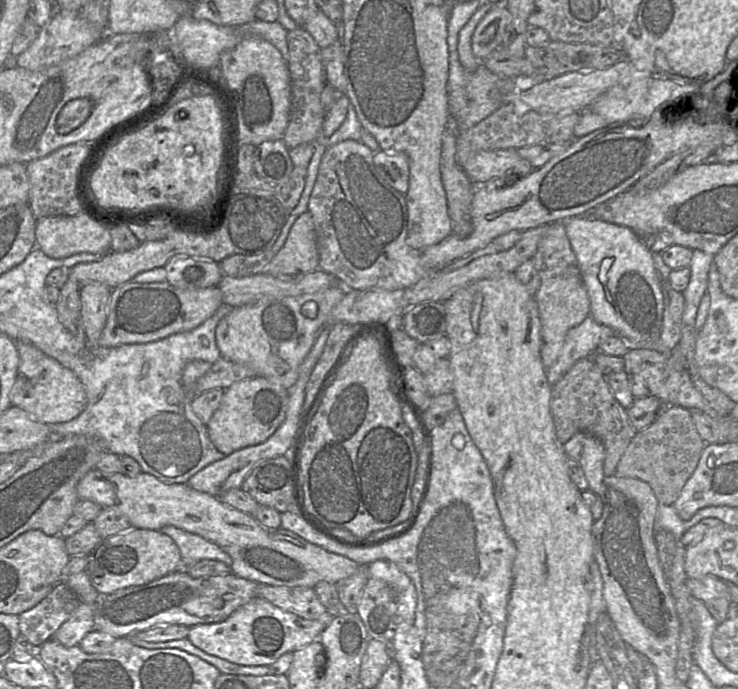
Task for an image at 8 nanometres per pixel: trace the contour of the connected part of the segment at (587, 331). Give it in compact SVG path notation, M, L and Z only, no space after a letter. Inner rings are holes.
M591 315L569 329L556 362L546 369L550 386L554 386L578 360L599 351L600 344L615 335L617 334L612 328L597 323Z

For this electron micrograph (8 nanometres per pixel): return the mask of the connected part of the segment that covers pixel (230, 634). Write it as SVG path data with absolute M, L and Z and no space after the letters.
M256 596L221 622L190 627L187 638L202 651L235 664L271 665L284 653L294 652L318 640L333 618L334 616L325 612L317 619L304 619Z

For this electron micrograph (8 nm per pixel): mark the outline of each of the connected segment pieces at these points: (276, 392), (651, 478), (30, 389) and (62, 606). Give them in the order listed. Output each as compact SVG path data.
M255 376L235 382L224 390L218 409L206 424L208 435L218 451L226 456L260 444L284 422L288 401L288 390L265 377Z
M668 405L666 409L660 409L653 423L636 433L614 475L648 483L660 505L673 505L695 471L705 446L705 441L695 427L691 411L682 406Z
M16 342L19 365L9 397L11 406L17 406L36 420L50 426L68 422L86 407L87 396L82 382L73 371L47 356L27 342Z
M59 582L42 601L18 615L20 634L40 647L54 636L80 603L77 594L67 584Z

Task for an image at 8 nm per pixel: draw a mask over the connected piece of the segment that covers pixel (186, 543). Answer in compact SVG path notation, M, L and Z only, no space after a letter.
M165 526L160 530L171 537L180 549L181 568L189 568L200 560L218 560L231 567L232 559L218 545L203 537L175 526Z

